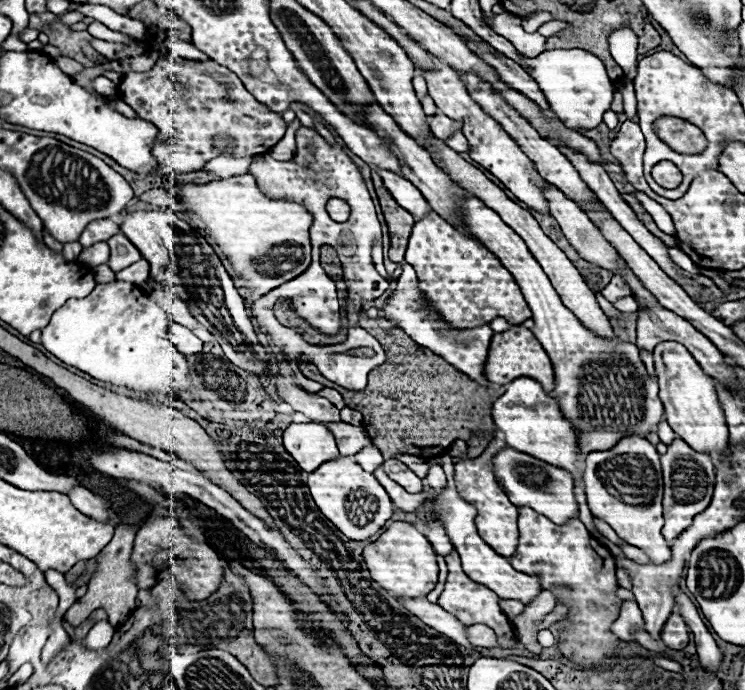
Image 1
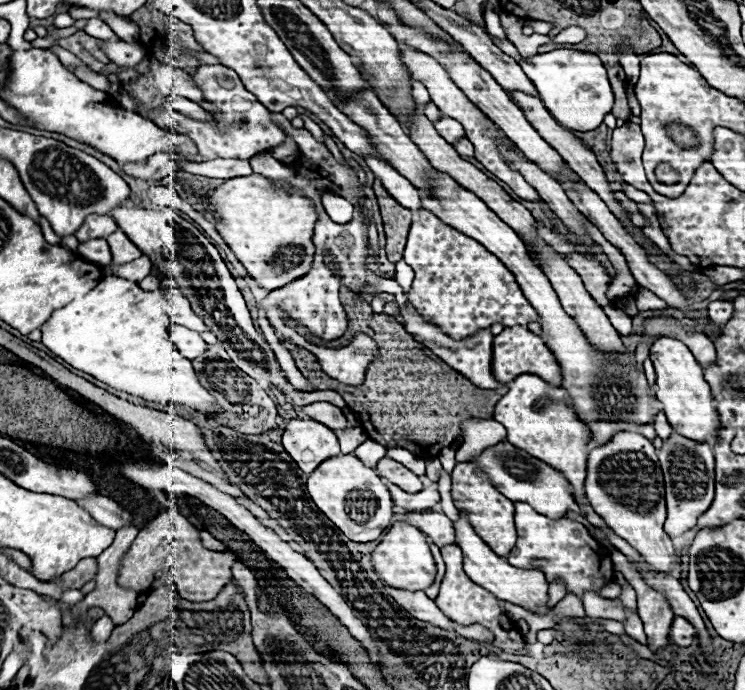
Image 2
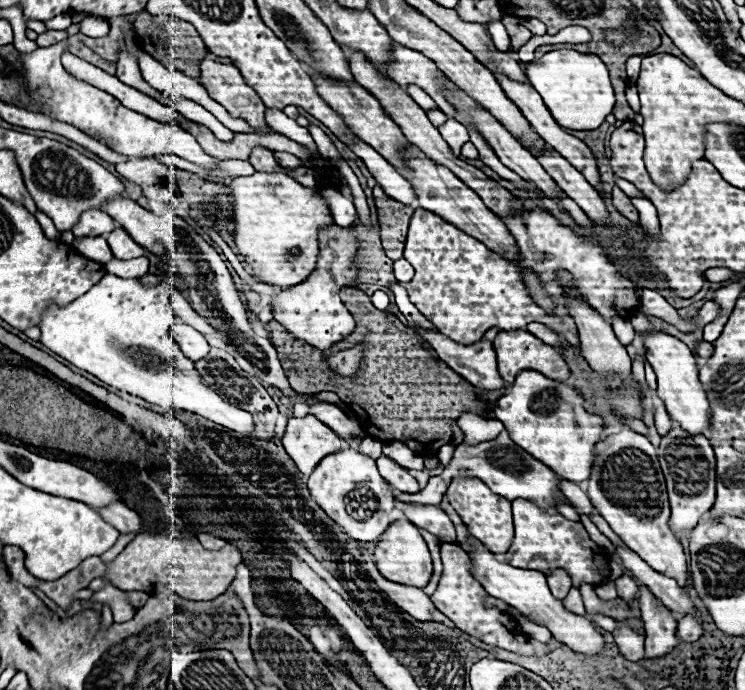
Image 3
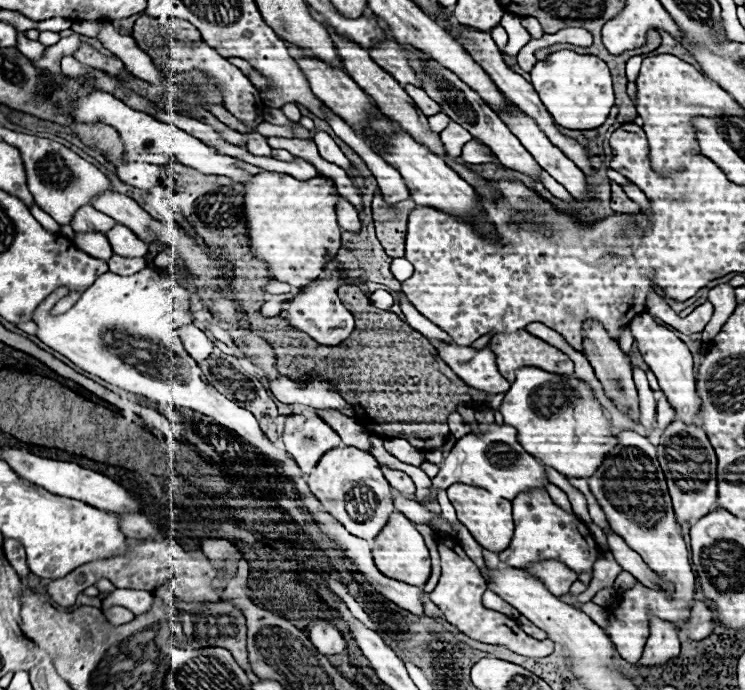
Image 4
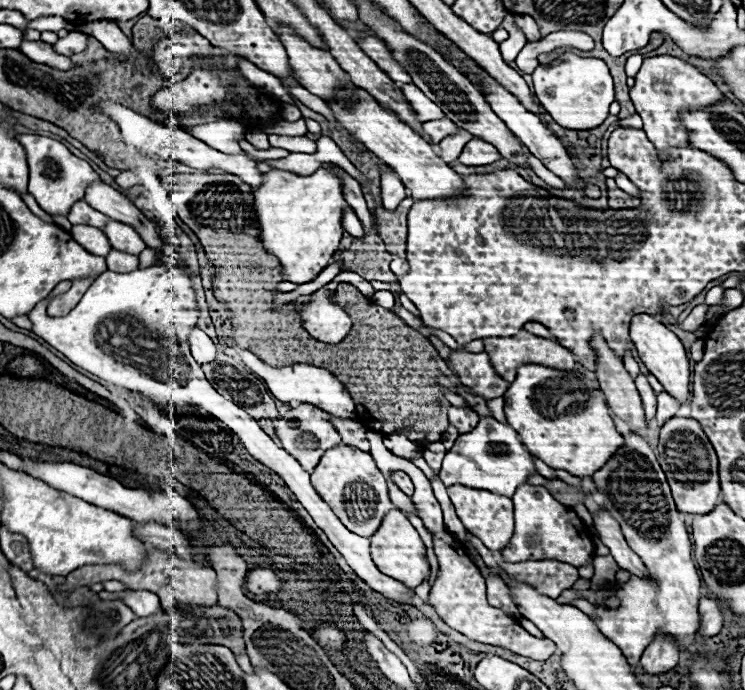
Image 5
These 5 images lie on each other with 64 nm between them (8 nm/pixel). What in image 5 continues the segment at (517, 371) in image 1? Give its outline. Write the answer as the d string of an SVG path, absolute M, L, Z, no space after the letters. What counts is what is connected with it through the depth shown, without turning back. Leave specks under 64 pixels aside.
M522 330L516 336L508 336L508 338L486 338L484 340L484 350L488 352L492 366L496 368L496 372L506 380L506 382L514 382L514 374L516 368L524 366L524 364L544 364L548 368L560 368L560 370L574 370L574 356L572 352L568 352L568 348L560 346L558 342L534 336L526 330Z

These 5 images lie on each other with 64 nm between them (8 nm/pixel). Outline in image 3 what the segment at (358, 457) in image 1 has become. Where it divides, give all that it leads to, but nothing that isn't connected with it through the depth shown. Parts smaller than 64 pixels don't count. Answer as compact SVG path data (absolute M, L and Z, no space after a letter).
M366 436L358 450L360 453L371 457L374 460L377 460L380 456L382 456L382 443L378 440L375 440L371 436Z

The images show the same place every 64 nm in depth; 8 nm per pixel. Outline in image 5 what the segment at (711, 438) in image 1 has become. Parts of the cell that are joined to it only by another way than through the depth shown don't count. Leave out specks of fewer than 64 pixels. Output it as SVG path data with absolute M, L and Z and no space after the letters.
M636 314L632 318L630 324L630 338L638 350L640 360L646 364L646 368L650 370L650 374L654 374L658 378L658 382L664 386L664 390L676 398L680 404L688 404L690 402L690 358L686 348L682 346L682 342L678 340L678 336L674 332L670 332L656 316L652 314Z

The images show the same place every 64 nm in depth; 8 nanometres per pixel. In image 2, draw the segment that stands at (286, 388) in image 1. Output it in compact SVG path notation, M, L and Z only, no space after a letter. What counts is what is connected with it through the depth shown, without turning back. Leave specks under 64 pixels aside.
M312 402L312 404L306 404L306 406L304 406L304 414L306 414L308 418L314 418L314 420L326 424L326 426L332 428L332 430L350 426L348 420L344 418L342 410L336 408L336 406L332 406L330 402Z

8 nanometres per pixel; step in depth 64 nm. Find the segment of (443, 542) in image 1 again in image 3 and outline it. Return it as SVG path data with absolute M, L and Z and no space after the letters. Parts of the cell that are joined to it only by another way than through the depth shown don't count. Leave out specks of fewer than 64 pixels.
M396 502L396 506L406 514L408 520L412 520L418 528L424 528L426 532L434 534L440 542L450 542L450 536L456 536L454 524L446 516L444 510L434 506L408 506Z

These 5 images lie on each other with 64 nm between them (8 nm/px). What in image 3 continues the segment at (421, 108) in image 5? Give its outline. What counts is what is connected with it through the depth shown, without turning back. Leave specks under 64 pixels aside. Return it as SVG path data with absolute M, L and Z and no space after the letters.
M406 86L406 92L408 92L408 96L412 96L412 100L416 100L416 104L420 104L420 108L424 108L424 110L436 108L436 102L434 102L422 88Z

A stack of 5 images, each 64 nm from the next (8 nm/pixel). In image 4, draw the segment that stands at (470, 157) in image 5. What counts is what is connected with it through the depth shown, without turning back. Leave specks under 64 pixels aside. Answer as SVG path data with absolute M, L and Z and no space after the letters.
M470 140L462 150L462 160L466 164L484 164L490 160L490 154L484 152L482 144L478 144L476 140Z

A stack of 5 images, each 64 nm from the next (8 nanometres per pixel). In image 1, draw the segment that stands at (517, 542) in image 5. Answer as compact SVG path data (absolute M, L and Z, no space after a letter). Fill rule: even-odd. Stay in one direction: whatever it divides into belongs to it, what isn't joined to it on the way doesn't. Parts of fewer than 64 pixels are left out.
M520 506L518 512L520 544L508 560L516 570L538 576L542 590L552 590L556 604L564 604L568 608L568 614L564 616L566 624L558 630L556 648L564 658L584 668L608 666L610 658L620 654L620 640L610 626L616 622L624 602L616 596L618 580L612 554L606 550L606 558L602 556L604 548L590 536L580 520L570 520L568 524L558 526L526 506ZM604 564L606 572L602 572Z

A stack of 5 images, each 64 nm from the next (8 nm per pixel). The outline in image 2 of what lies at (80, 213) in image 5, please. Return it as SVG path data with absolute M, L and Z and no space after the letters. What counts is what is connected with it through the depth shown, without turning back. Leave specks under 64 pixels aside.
M88 216L84 226L76 232L76 238L80 242L88 242L94 238L108 238L116 230L118 230L118 226L112 220L112 216Z

